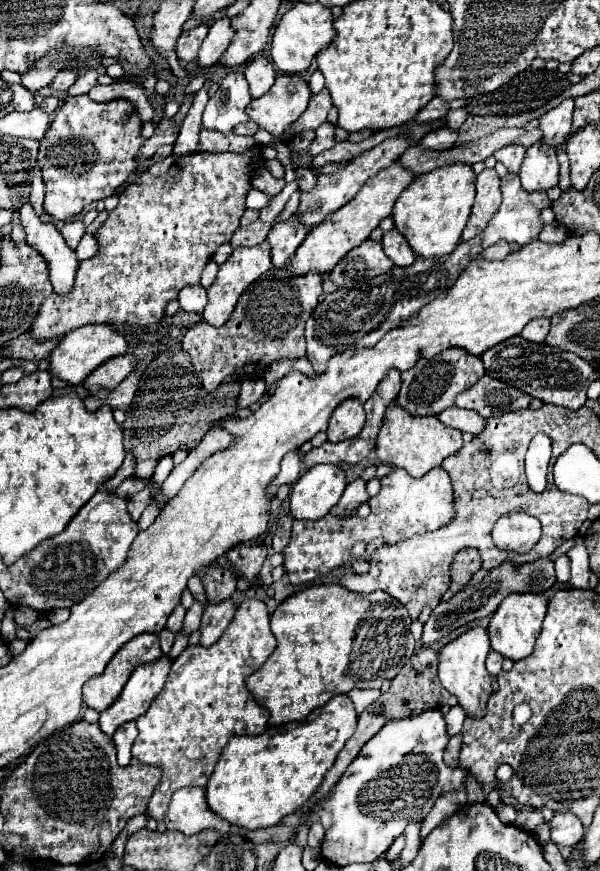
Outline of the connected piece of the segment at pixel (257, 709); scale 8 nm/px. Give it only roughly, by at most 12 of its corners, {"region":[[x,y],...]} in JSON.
{"region":[[247,598],[187,646],[137,718],[133,758],[163,770],[147,812],[205,786],[269,712],[245,686],[277,642]]}

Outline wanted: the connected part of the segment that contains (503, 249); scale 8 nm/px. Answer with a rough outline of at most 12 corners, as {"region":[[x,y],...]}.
{"region":[[501,242],[489,246],[481,256],[485,260],[503,260],[511,246]]}

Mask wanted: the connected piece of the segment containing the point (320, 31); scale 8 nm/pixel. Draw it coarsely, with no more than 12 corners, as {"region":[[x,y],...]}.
{"region":[[297,2],[271,40],[285,74],[309,70],[337,38],[331,10]]}

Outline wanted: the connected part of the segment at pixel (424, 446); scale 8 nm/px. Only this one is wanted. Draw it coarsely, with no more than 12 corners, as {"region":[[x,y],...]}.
{"region":[[389,406],[377,456],[411,476],[463,448],[437,416]]}

